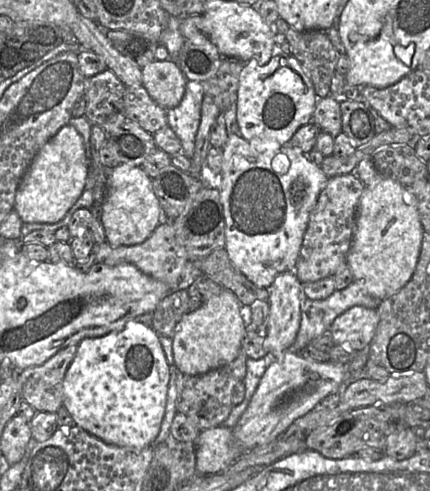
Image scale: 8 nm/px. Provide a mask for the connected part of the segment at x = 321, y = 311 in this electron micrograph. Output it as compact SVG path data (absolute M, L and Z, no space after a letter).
M355 280L346 288L335 290L323 300L311 300L303 296L300 325L290 350L298 352L313 339L329 332L335 318L351 307L377 309L381 301L371 296Z

